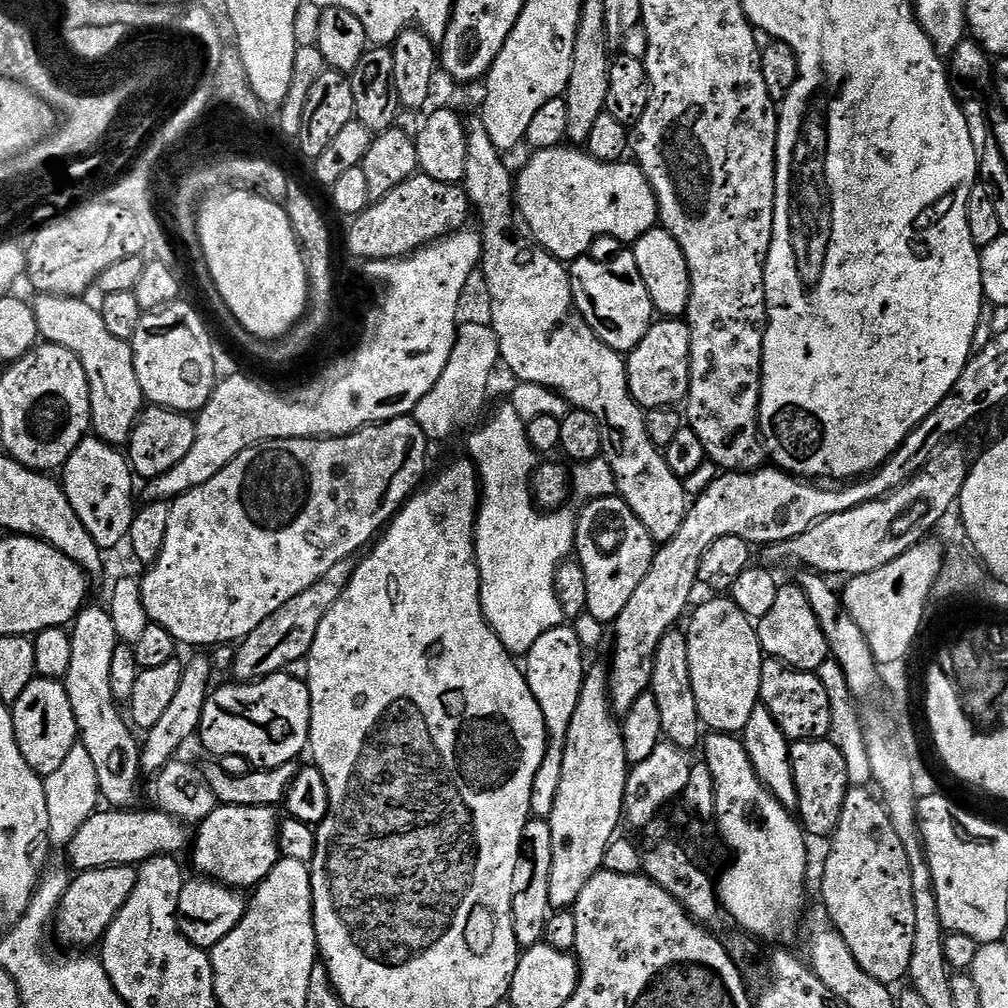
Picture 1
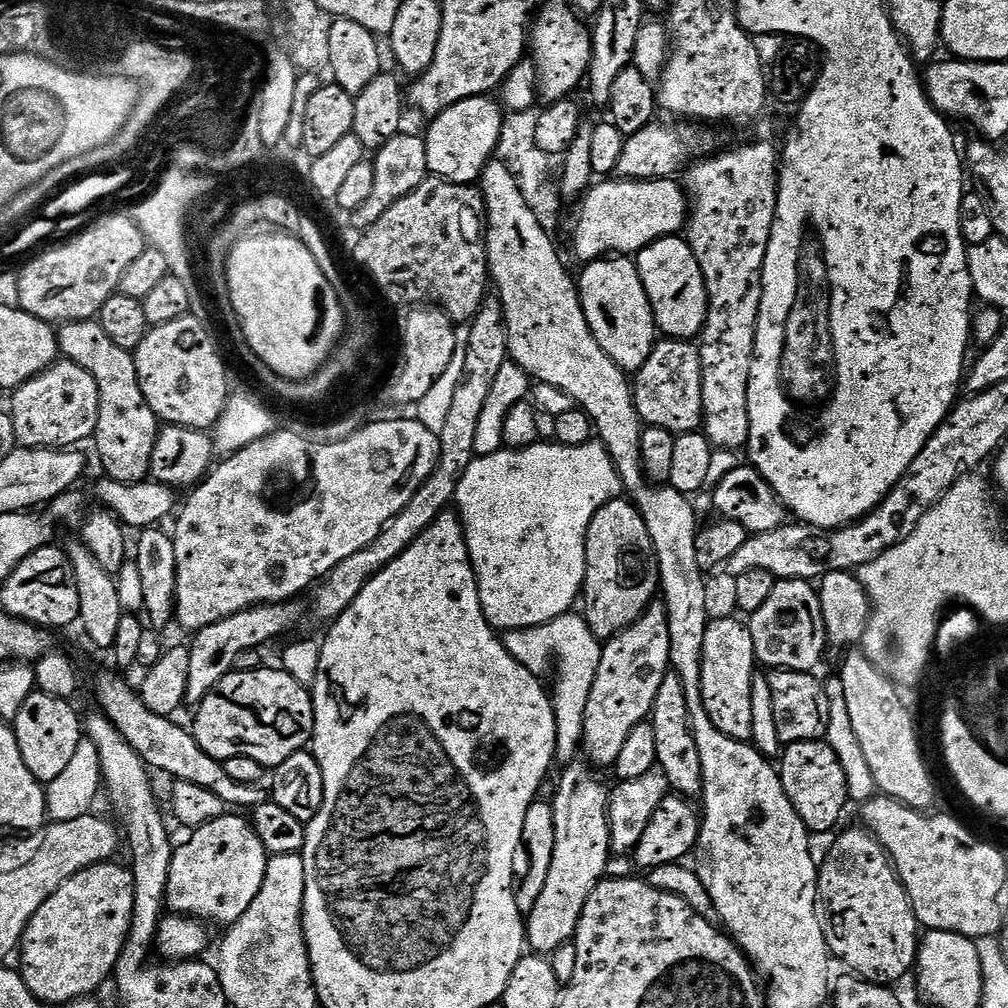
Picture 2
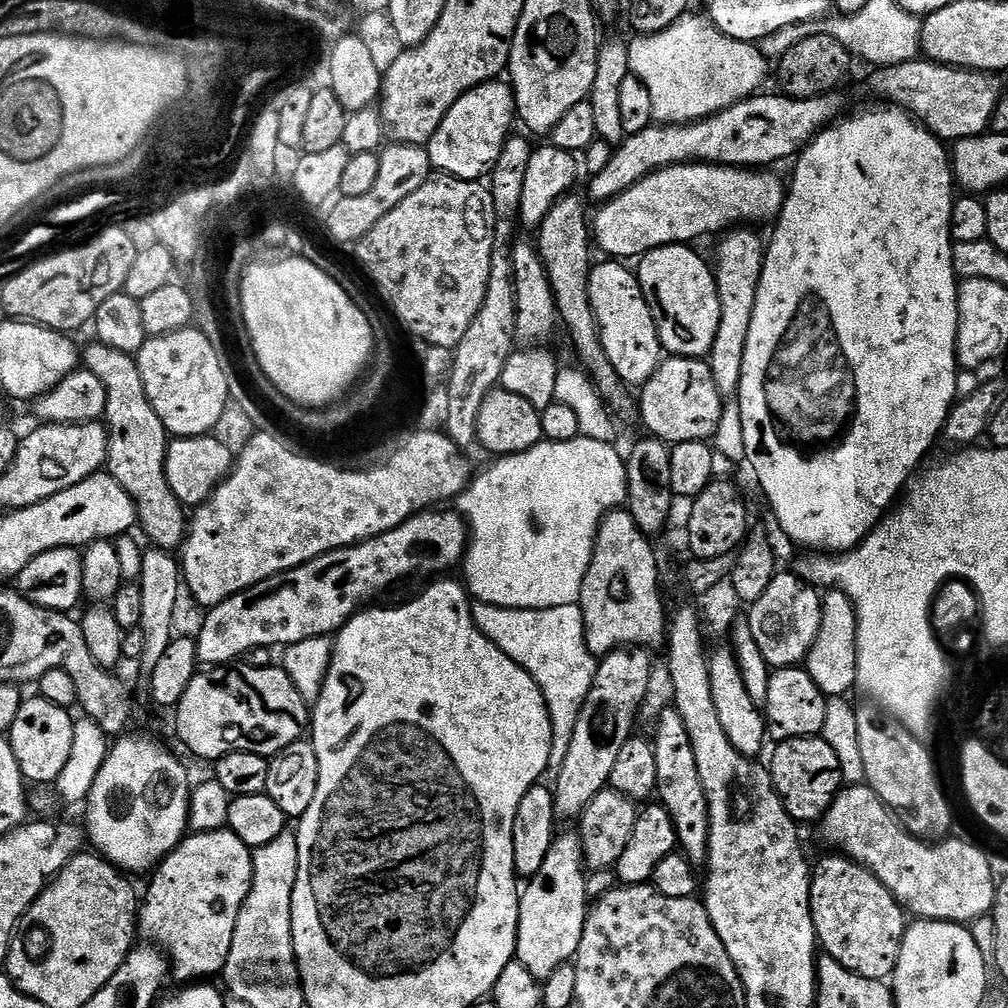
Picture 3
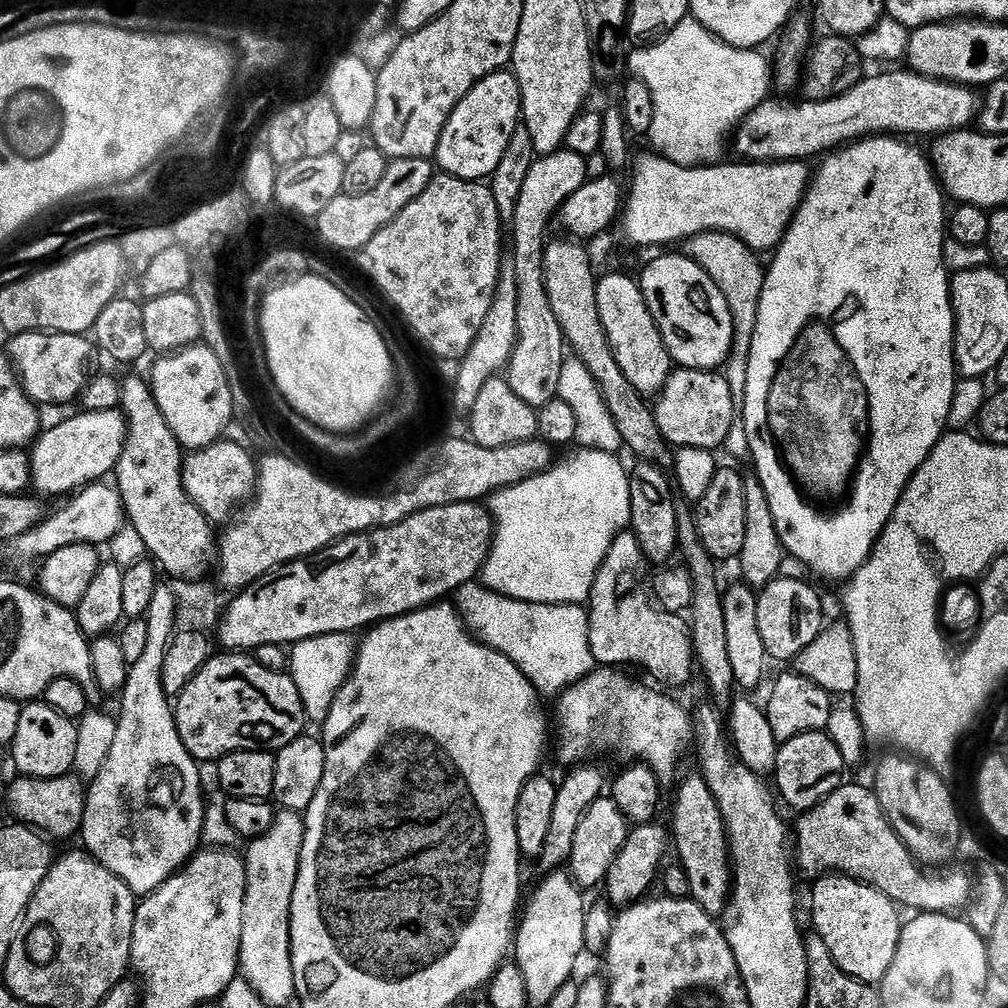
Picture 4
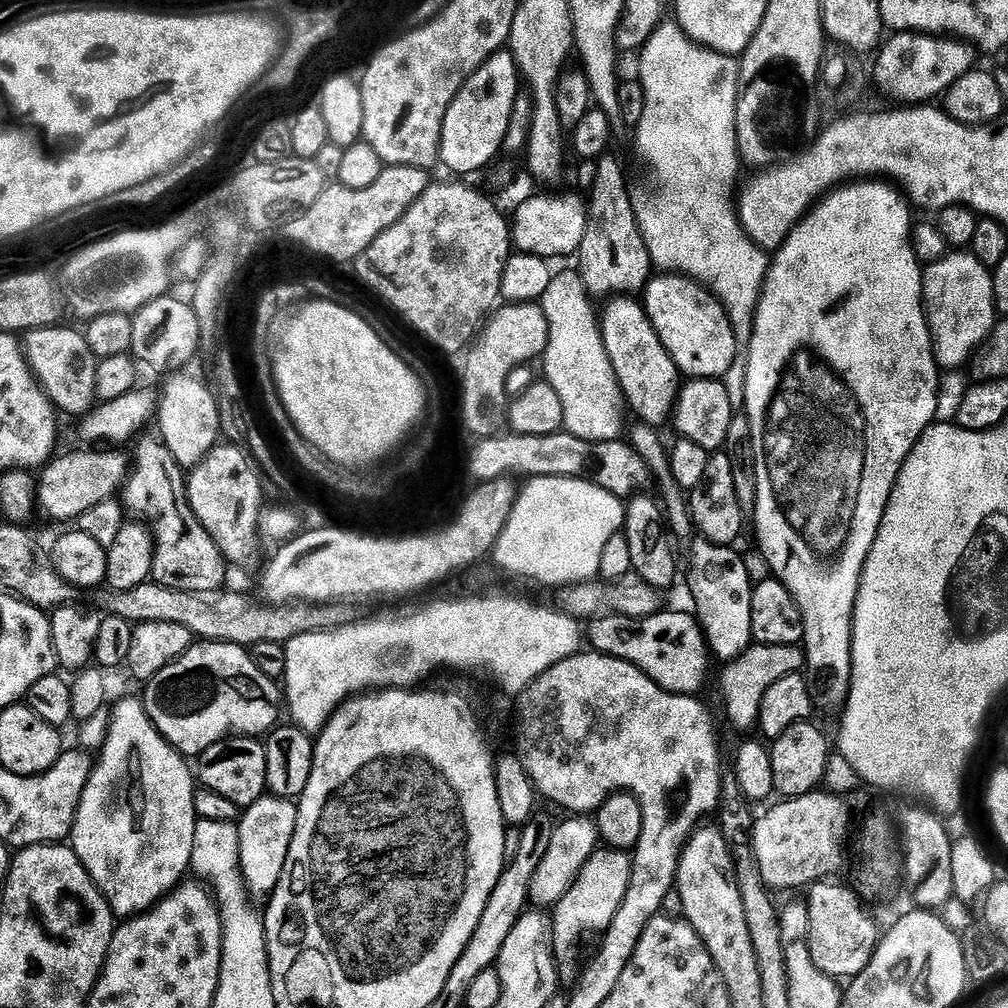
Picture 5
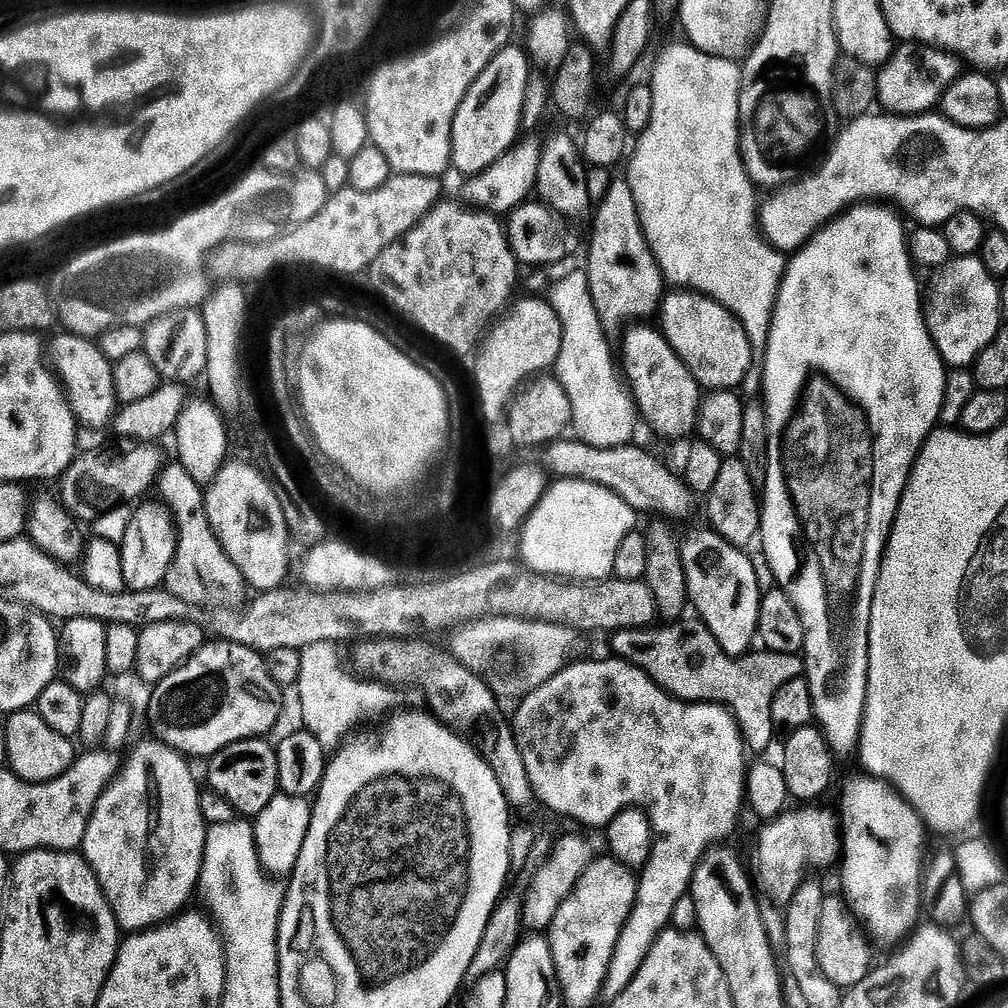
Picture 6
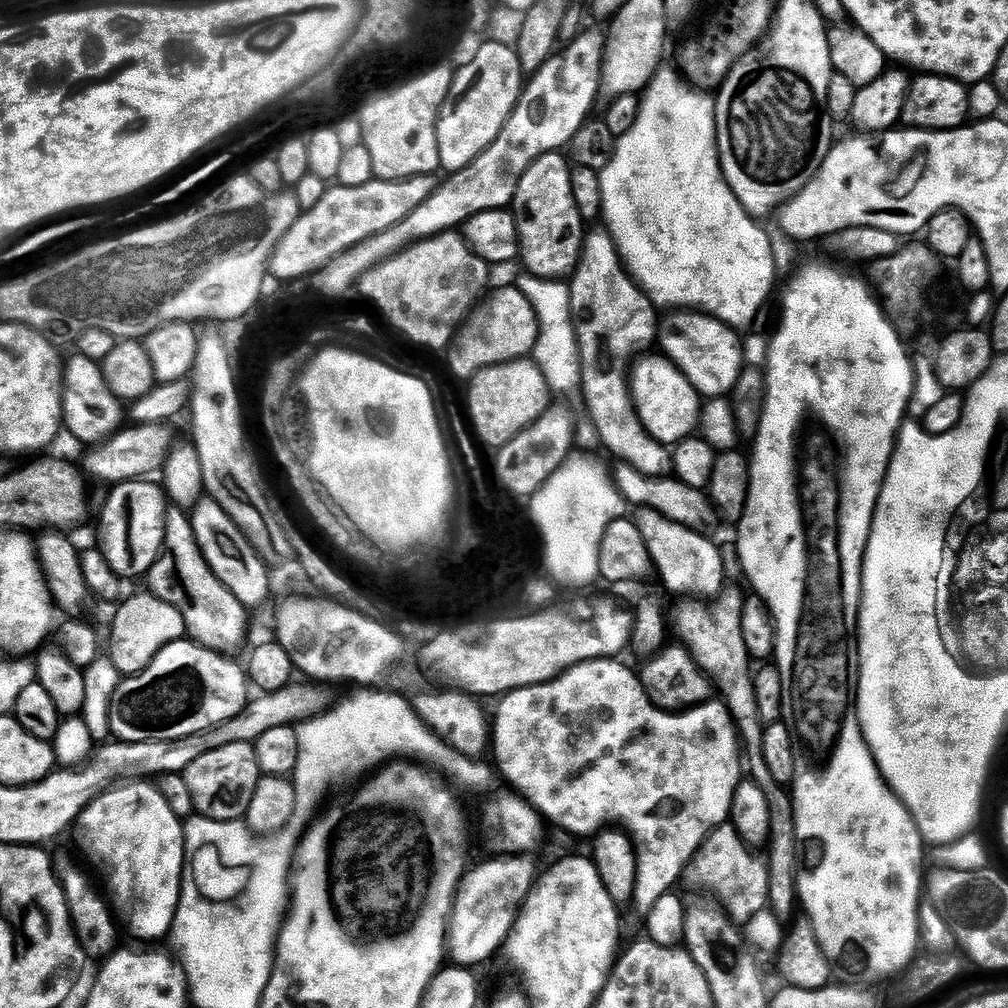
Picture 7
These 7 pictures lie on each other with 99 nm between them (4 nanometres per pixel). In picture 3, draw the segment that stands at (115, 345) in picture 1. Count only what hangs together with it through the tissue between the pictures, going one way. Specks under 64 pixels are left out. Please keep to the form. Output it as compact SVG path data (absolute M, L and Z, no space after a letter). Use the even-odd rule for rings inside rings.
M99 342L82 352L82 364L87 371L93 372L106 390L106 410L102 420L108 433L107 475L113 476L136 502L139 527L149 536L155 547L176 550L183 545L190 523L186 508L172 493L167 481L166 466L170 433L162 418L154 410L142 386L142 374L136 364L135 355L114 350Z

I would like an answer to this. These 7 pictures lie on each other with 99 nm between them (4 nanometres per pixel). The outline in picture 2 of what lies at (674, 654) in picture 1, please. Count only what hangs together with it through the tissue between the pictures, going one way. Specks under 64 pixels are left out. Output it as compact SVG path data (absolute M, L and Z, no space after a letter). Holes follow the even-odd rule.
M676 675L665 676L662 686L658 686L658 694L652 703L650 723L654 730L654 739L657 741L657 767L668 780L669 787L686 798L699 797L703 793L701 755L698 754L697 743L694 742L686 690Z

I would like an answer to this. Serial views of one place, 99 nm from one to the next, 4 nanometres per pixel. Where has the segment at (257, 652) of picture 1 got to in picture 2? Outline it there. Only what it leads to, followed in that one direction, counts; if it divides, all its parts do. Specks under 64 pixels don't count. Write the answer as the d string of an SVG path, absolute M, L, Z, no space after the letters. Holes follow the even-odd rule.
M485 299L476 315L471 317L468 326L468 345L465 348L463 345L462 348L464 361L460 364L460 381L457 382L456 388L451 389L450 410L446 410L444 425L438 434L440 457L436 460L434 470L421 482L420 489L412 495L410 502L406 502L404 509L393 520L384 524L372 544L350 554L350 558L339 560L331 572L323 577L324 585L316 592L316 612L325 622L341 616L354 602L354 598L358 598L366 582L383 570L395 556L402 555L436 517L447 509L444 507L453 503L456 485L459 484L462 474L472 465L472 447L479 414L486 405L487 395L498 377L498 370L501 370L504 361L509 359L508 329L504 326L504 307L499 299Z

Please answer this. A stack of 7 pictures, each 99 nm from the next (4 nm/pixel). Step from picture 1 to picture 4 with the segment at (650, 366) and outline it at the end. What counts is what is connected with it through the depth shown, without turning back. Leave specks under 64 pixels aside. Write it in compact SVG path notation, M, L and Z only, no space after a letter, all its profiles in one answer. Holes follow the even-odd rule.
M677 367L659 396L654 400L658 430L673 449L716 447L732 432L732 419L737 419L738 404L734 399L727 375L719 371L698 372L693 368Z

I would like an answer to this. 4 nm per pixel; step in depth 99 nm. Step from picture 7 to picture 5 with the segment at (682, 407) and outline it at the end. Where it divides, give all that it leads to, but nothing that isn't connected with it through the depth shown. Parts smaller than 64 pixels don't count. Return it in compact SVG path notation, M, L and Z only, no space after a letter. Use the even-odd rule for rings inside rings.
M612 298L602 310L602 331L606 354L616 380L623 392L623 399L637 421L661 426L673 419L676 399L680 396L682 373L670 354L662 346L643 303L636 298Z

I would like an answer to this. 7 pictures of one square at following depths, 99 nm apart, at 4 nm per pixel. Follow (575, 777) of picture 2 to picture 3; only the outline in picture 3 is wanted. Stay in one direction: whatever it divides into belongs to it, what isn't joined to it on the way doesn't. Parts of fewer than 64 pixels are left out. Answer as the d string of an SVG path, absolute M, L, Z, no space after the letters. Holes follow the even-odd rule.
M561 831L559 835L553 839L550 850L546 854L546 862L542 862L542 866L536 871L536 875L527 881L528 889L526 887L523 889L520 898L520 921L518 922L518 934L516 935L515 959L520 962L521 966L525 967L526 970L530 972L535 980L541 982L548 981L551 975L554 974L559 967L563 966L563 964L569 963L569 961L575 957L578 946L582 942L582 930L584 929L584 924L588 920L588 914L590 911L590 899L588 900L588 880L584 877L584 872L586 873L584 845L575 831L563 832L564 831Z

